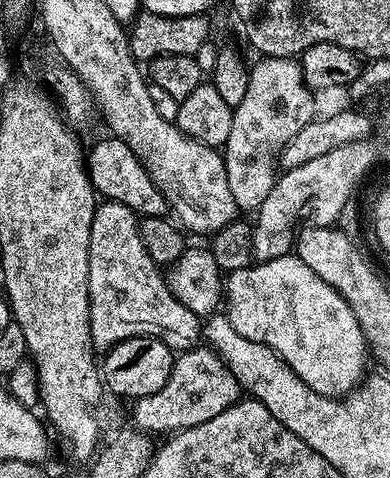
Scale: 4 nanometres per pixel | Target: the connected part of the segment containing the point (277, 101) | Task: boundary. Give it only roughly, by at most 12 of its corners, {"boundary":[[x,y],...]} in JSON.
{"boundary":[[262,57],[233,106],[228,187],[257,214],[315,94],[292,57]]}

